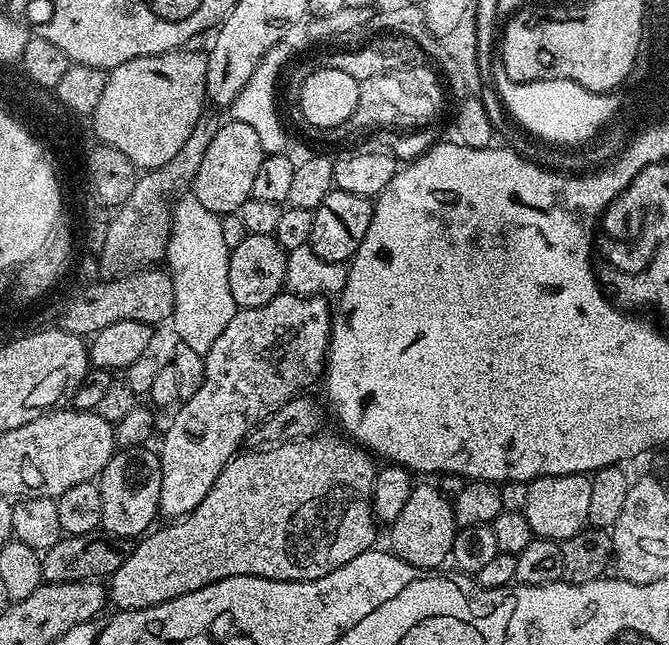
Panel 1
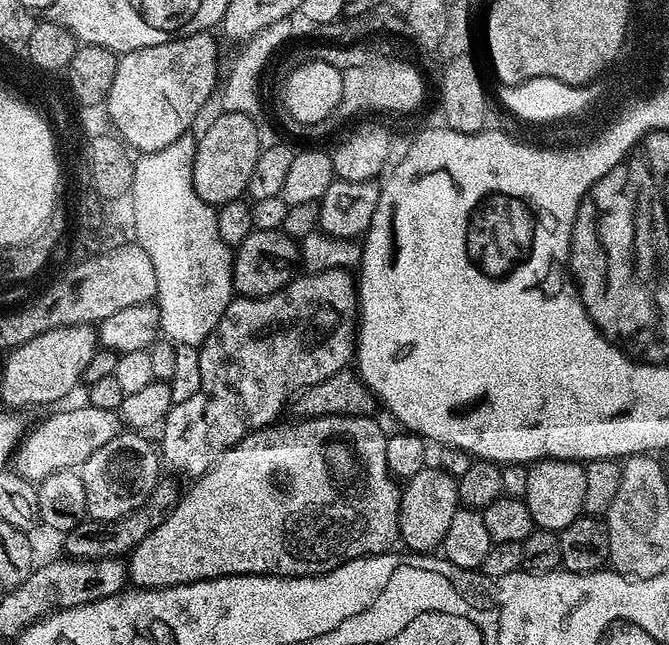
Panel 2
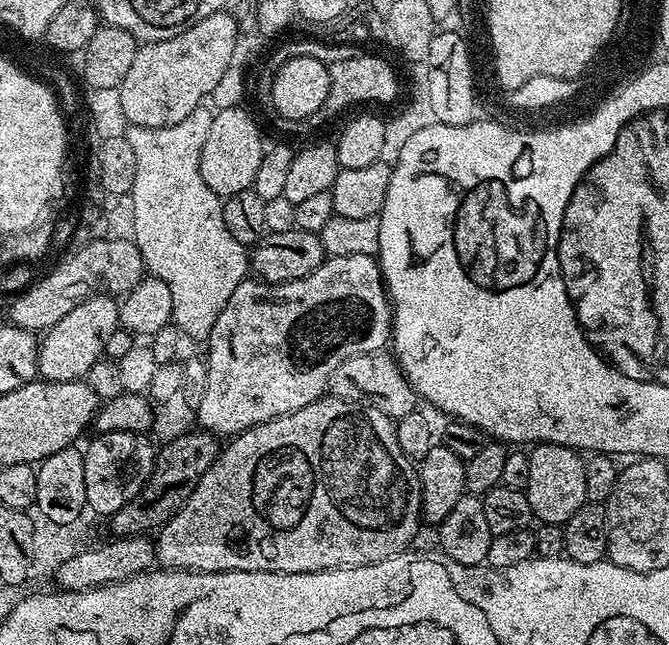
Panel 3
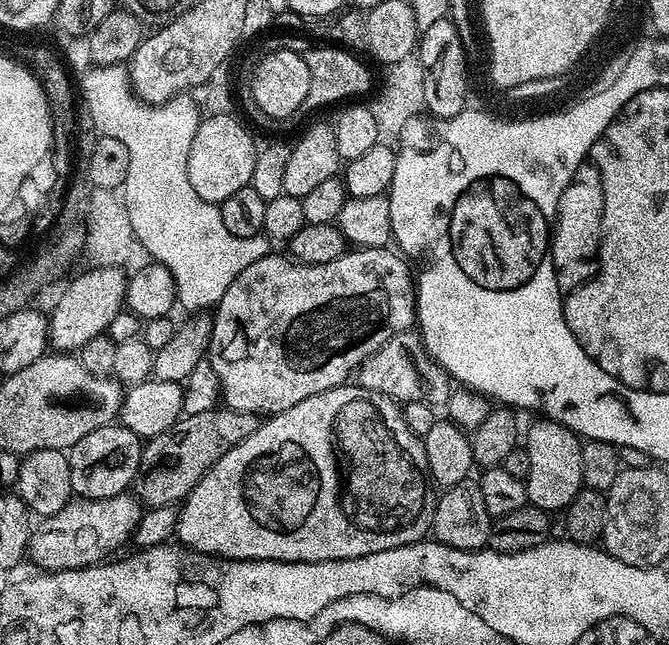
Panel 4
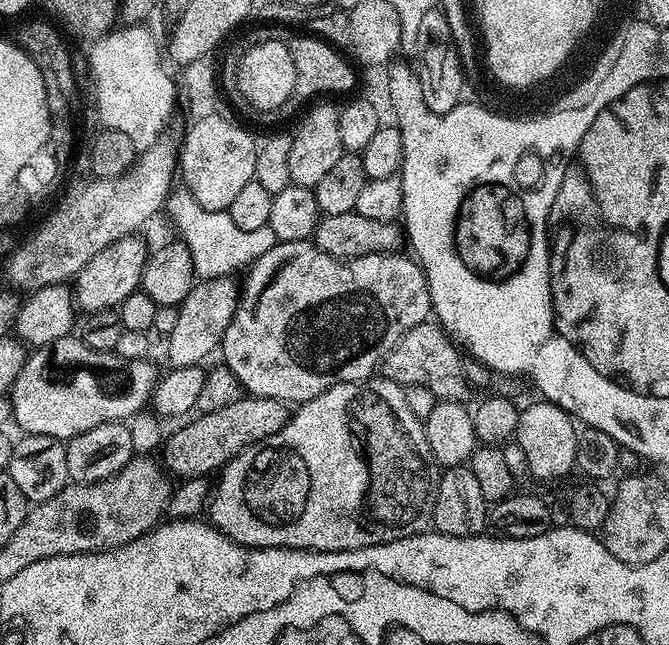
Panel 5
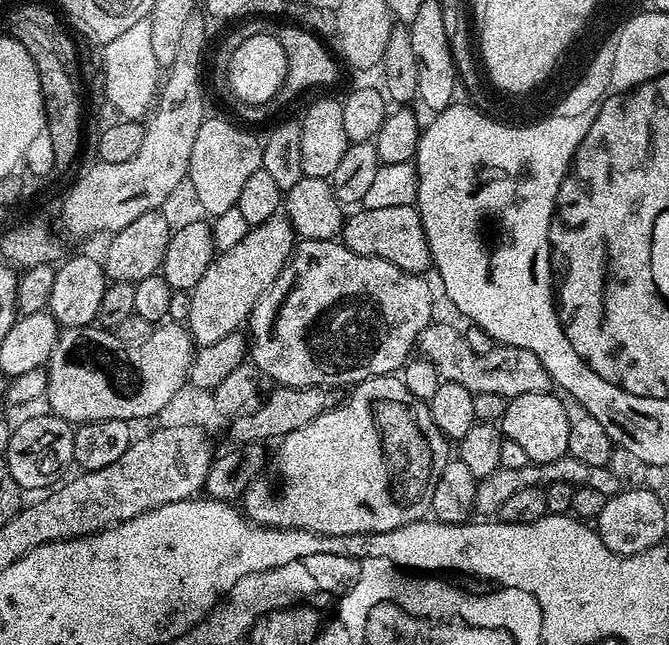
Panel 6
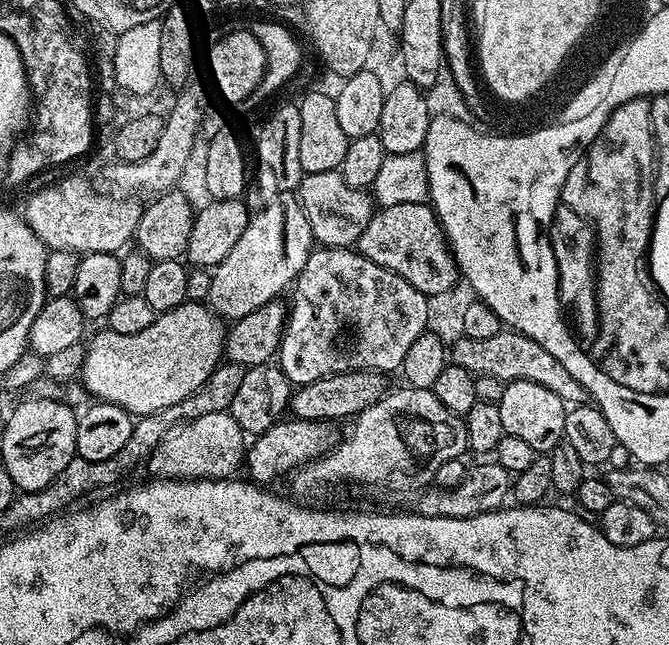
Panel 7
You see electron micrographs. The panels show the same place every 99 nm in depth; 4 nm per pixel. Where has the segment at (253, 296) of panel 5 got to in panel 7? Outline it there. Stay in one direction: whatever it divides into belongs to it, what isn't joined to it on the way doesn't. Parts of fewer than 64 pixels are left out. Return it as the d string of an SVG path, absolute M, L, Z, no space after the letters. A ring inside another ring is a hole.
M317 247L311 254L310 258L306 258L306 266L298 275L296 275L294 283L291 285L292 304L290 300L290 311L286 316L286 327L280 342L280 351L278 353L278 368L283 372L285 378L292 386L309 384L315 380L321 380L327 376L333 376L339 372L383 372L392 374L392 371L403 369L404 359L406 358L406 350L410 350L410 346L414 343L414 338L418 338L427 329L427 300L428 297L423 296L418 290L414 290L414 286L410 286L410 282L406 282L406 278L402 278L398 274L394 274L390 270L386 270L382 266L378 266L378 262L370 262L370 258L366 258L359 250L352 248L325 248Z

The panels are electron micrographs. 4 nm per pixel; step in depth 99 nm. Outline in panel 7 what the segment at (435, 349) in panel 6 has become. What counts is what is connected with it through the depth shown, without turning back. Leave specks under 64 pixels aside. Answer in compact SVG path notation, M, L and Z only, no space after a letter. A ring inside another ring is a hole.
M501 330L490 338L470 338L463 335L460 340L450 345L451 363L462 366L473 376L490 374L505 382L510 380L525 380L526 382L538 382L538 386L546 386L546 390L554 390L558 398L564 400L565 405L575 406L583 404L589 399L588 391L534 338L523 336L515 330Z

